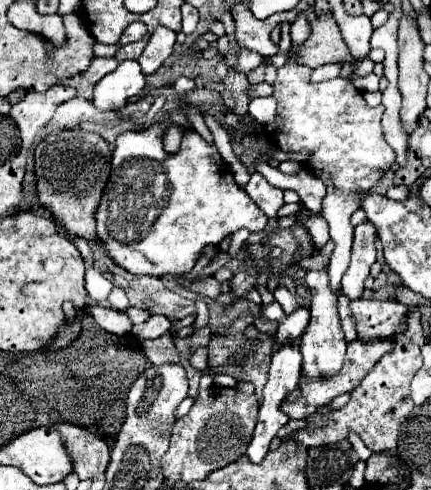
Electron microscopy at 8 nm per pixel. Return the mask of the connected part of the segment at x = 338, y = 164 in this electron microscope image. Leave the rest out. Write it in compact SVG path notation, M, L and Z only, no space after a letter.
M288 61L278 69L274 81L274 97L278 101L278 113L270 125L270 139L282 151L310 149L314 153L312 161L306 165L318 179L324 181L328 193L322 203L322 217L330 225L330 237L336 249L330 255L330 285L334 293L340 291L340 279L350 263L352 247L352 223L350 215L358 209L358 191L372 189L386 169L396 161L394 149L386 143L382 135L382 113L384 107L368 107L362 93L352 85L350 79L332 79L322 83L310 81L310 67Z

